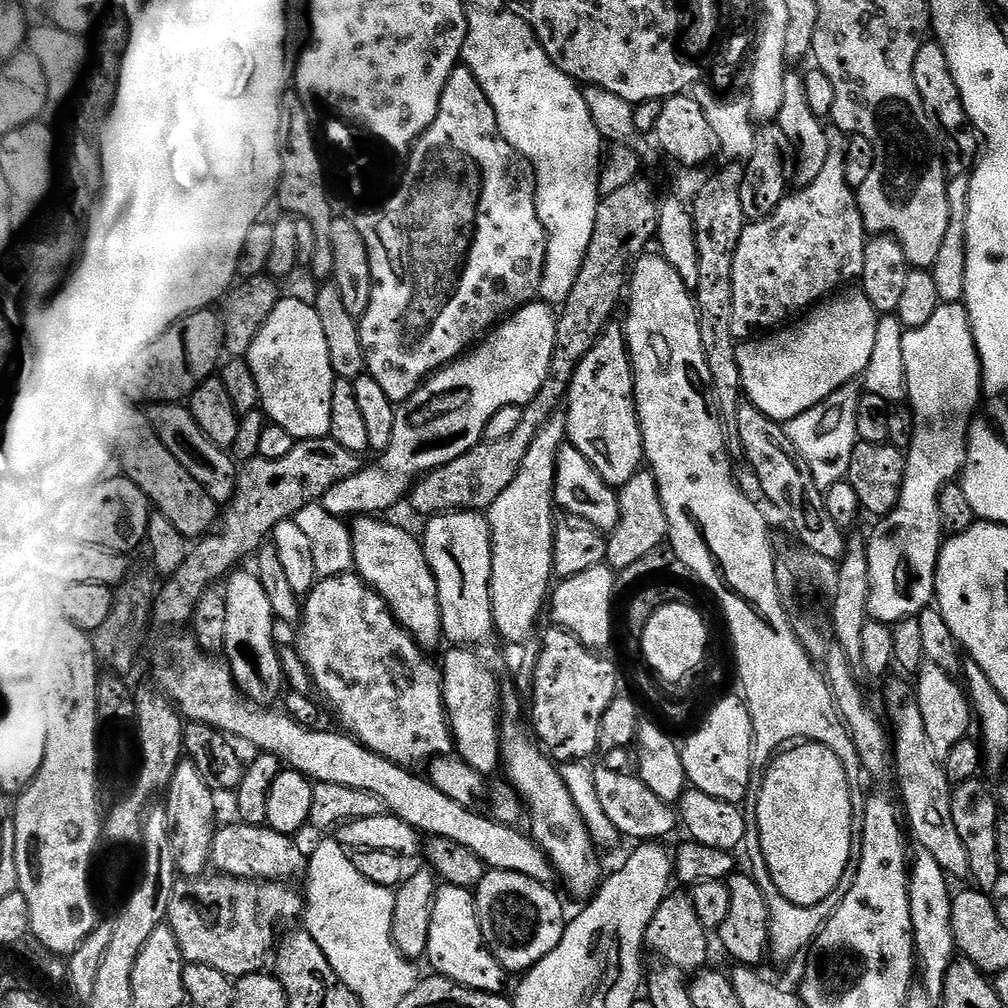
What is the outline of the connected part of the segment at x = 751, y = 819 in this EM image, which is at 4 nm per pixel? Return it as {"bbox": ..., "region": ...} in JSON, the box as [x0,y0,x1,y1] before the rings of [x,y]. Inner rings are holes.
{"bbox":[743,802,841,962],"region":[[[748,802],[743,805],[744,821],[746,822],[746,834],[744,835],[743,847],[748,848],[748,860],[752,863],[750,875],[755,880],[757,886],[762,890],[762,894],[768,903],[768,931],[769,931],[769,951],[778,961],[786,962],[796,957],[803,949],[804,951],[819,936],[820,929],[824,927],[825,921],[832,916],[837,906],[841,902],[841,897],[837,893],[832,893],[823,902],[810,907],[802,907],[784,898],[778,886],[774,884],[770,870],[767,868],[767,860],[762,850],[762,842],[759,841],[758,818],[756,817],[755,803]]]}

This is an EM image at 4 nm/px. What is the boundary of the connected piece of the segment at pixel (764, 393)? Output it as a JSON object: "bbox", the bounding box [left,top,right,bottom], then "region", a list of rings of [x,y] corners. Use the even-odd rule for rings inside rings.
{"bbox":[737,290,880,422],"region":[[[862,290],[847,292],[811,309],[799,322],[765,335],[765,340],[743,341],[737,347],[740,387],[747,403],[771,420],[787,422],[863,375],[877,346],[880,314]]]}

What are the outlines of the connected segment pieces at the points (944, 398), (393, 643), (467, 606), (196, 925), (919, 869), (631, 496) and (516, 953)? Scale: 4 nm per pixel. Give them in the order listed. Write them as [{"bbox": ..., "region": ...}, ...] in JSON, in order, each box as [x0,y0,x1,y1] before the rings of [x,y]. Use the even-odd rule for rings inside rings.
[{"bbox":[867,303,983,626],"region":[[[941,303],[941,306],[934,312],[934,317],[926,322],[926,326],[920,328],[909,329],[905,331],[903,338],[903,360],[904,369],[907,370],[908,391],[907,399],[911,400],[910,405],[913,413],[913,420],[916,423],[915,436],[912,439],[912,445],[906,452],[908,465],[906,466],[906,474],[902,482],[902,490],[898,498],[898,506],[893,512],[883,517],[879,521],[880,524],[876,528],[876,537],[873,540],[867,541],[868,545],[868,561],[870,562],[870,602],[868,603],[869,617],[878,622],[889,626],[895,626],[899,620],[905,620],[911,616],[917,617],[924,608],[929,607],[933,603],[936,594],[936,567],[938,566],[938,558],[940,557],[940,546],[942,543],[942,529],[940,527],[940,519],[938,518],[938,498],[940,491],[947,484],[953,483],[961,475],[964,469],[964,464],[968,458],[968,432],[969,426],[975,417],[975,410],[978,402],[981,403],[983,395],[983,368],[980,365],[980,355],[976,352],[976,343],[972,337],[972,323],[968,320],[968,310],[963,303],[946,304]]]},{"bbox":[294,574,454,770],"region":[[[345,574],[342,576],[326,576],[323,577],[313,587],[312,591],[307,593],[306,605],[302,612],[303,622],[300,634],[300,641],[294,644],[297,652],[299,652],[308,671],[312,677],[315,691],[320,691],[330,703],[336,707],[336,712],[340,715],[339,727],[343,729],[347,735],[354,740],[359,740],[365,748],[369,748],[374,754],[378,754],[382,758],[386,758],[390,762],[399,764],[402,768],[409,770],[415,769],[415,764],[427,765],[429,762],[441,758],[451,757],[454,752],[454,739],[452,726],[448,721],[448,710],[444,706],[444,674],[439,663],[436,664],[431,660],[429,653],[420,647],[409,632],[401,626],[396,620],[396,615],[388,609],[388,604],[376,593],[376,590],[369,586],[359,575]]]},{"bbox":[422,512,494,646],"region":[[[451,512],[427,521],[422,535],[428,565],[438,582],[442,624],[456,646],[477,646],[494,640],[492,617],[492,527],[479,512]]]},{"bbox":[167,874,306,978],"region":[[[205,874],[195,878],[177,879],[174,894],[168,907],[167,927],[174,930],[178,938],[178,946],[182,950],[185,961],[189,964],[214,966],[214,970],[222,970],[222,974],[239,978],[261,971],[269,960],[277,943],[276,932],[272,929],[272,916],[268,913],[268,904],[280,904],[280,916],[284,920],[292,920],[303,913],[306,900],[284,882],[272,882],[261,887],[259,883],[248,880],[237,880],[223,874]]]},{"bbox":[908,848,958,998],"region":[[[920,848],[911,857],[908,873],[908,893],[910,894],[910,922],[912,923],[912,937],[916,943],[916,958],[919,971],[924,971],[922,987],[932,997],[940,998],[944,995],[944,983],[952,965],[957,959],[958,949],[954,930],[952,929],[952,897],[954,888],[951,888],[950,877],[947,872],[938,866],[934,854],[930,850]]]},{"bbox":[607,470,668,570],"region":[[[651,470],[636,472],[630,482],[619,489],[620,521],[607,537],[607,565],[613,570],[634,566],[634,562],[646,558],[650,550],[661,547],[668,540],[668,519],[660,497],[660,482]]]},{"bbox":[474,870,564,974],"region":[[[506,870],[485,871],[482,882],[474,890],[476,909],[482,926],[484,943],[505,973],[523,974],[542,962],[564,933],[564,904],[556,897],[555,887],[526,878],[526,874]]]}]

